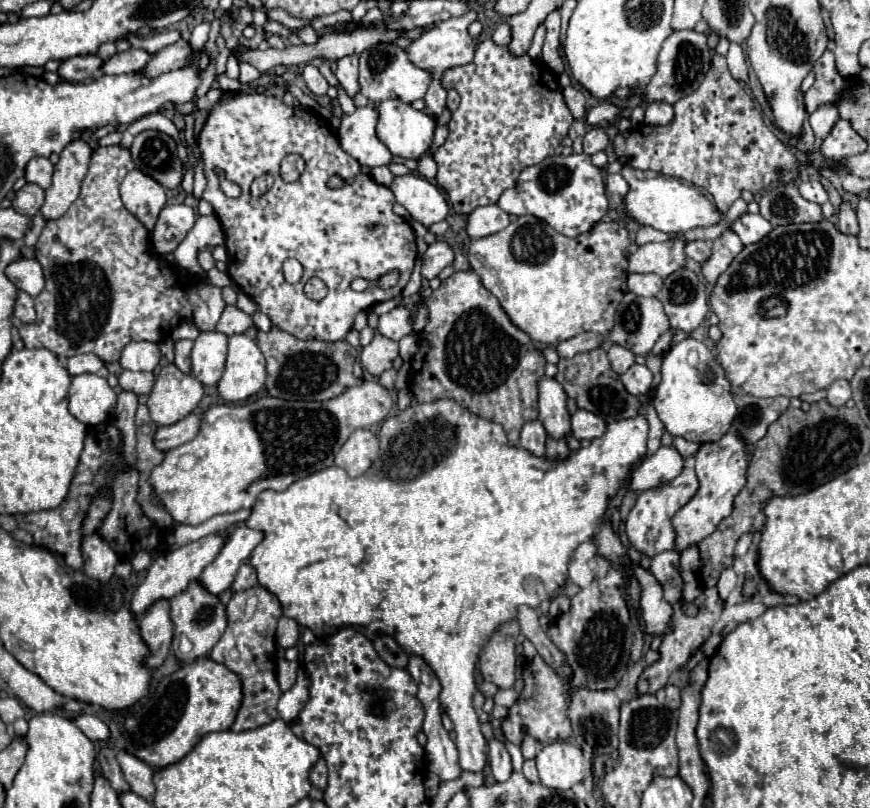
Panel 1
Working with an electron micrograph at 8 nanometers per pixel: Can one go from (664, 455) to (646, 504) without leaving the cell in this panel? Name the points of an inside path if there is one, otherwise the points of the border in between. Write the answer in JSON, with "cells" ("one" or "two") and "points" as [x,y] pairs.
{"cells":"two","points":[[640,493],[650,490],[650,488],[657,488],[658,486],[668,484],[676,476],[679,476],[680,472],[685,468]]}

